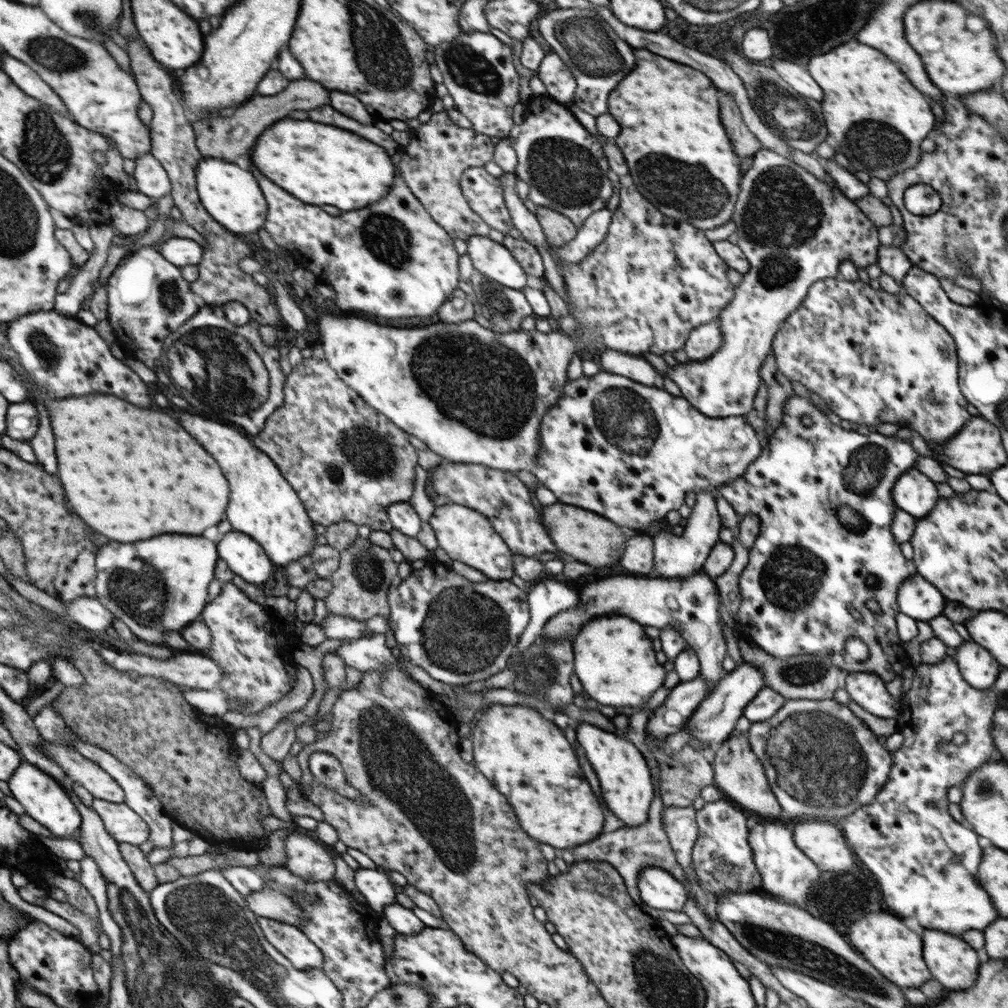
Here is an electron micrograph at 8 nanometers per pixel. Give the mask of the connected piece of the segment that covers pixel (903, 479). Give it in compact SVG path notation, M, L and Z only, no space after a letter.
M914 467L905 471L892 487L892 498L897 508L915 519L928 514L940 497L935 482Z

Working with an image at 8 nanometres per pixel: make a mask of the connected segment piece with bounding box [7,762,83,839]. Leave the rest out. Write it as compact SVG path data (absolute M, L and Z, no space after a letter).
M23 762L7 783L13 797L24 806L26 814L47 828L54 838L70 839L70 836L74 836L82 828L83 815L80 815L71 795L66 787L47 771L32 763Z

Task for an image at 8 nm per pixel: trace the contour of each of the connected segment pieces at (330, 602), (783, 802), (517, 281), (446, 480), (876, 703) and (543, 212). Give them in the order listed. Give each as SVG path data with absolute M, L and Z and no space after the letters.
M357 536L346 550L339 552L339 567L330 578L333 587L324 599L328 614L364 621L380 615L388 620L390 608L387 592L391 579L397 575L397 564L390 556L389 550L372 544L368 538Z
M786 699L785 705L768 720L751 724L746 732L752 752L764 767L772 793L788 818L842 818L870 804L888 780L893 763L891 751L880 744L868 725L836 700Z
M471 236L467 255L477 272L508 288L521 291L526 287L526 273L502 243L488 236Z
M443 460L432 472L430 482L433 496L442 494L450 503L467 506L483 514L514 555L532 557L542 552L551 552L559 553L566 561L569 559L557 550L544 526L541 511L532 505L527 486L514 473L490 469L483 465Z
M867 672L847 673L843 678L846 692L860 708L878 718L896 718L900 702L890 693L886 683L875 674Z
M538 206L535 215L541 224L546 242L554 248L564 246L577 235L578 226L555 210Z

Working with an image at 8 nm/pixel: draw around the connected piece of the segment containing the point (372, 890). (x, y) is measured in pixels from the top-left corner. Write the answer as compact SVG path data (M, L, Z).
M361 867L355 872L356 888L366 898L366 907L382 912L389 904L397 903L396 892L387 872Z

